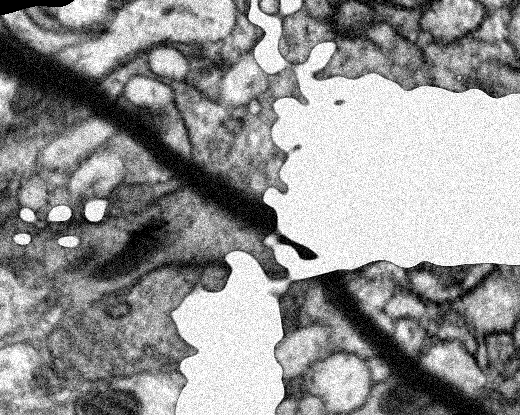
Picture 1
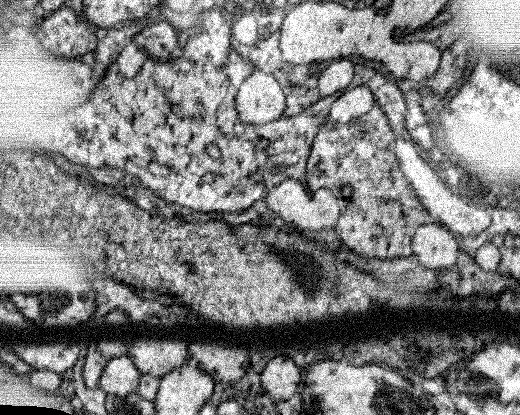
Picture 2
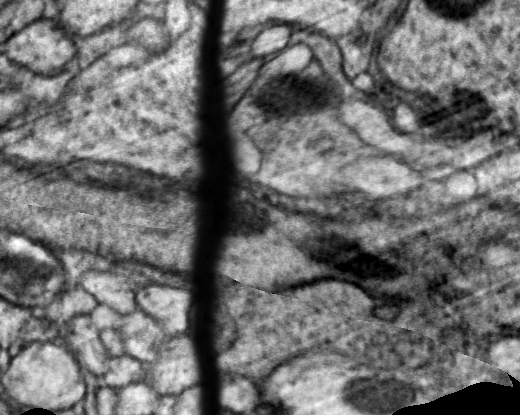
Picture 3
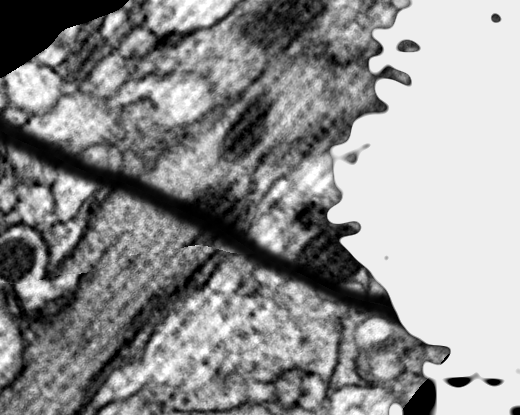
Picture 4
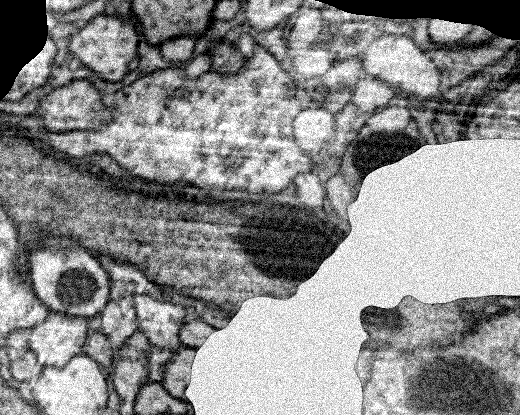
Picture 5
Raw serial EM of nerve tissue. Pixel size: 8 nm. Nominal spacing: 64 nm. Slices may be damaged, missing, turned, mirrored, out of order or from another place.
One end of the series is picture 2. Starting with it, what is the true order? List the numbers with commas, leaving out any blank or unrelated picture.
2, 1, 3, 4, 5

